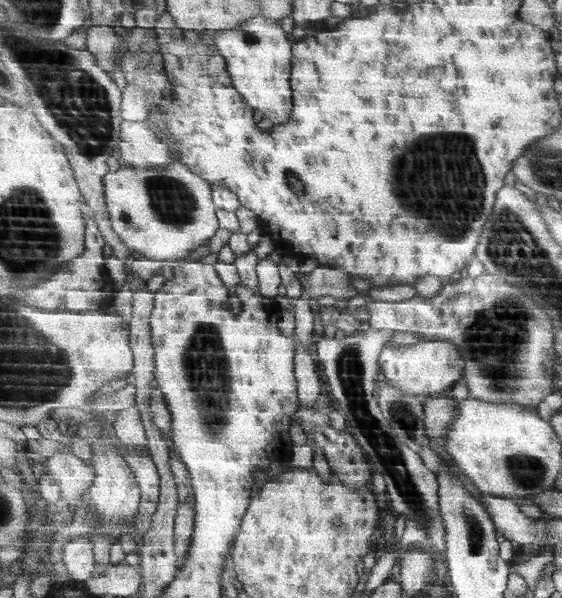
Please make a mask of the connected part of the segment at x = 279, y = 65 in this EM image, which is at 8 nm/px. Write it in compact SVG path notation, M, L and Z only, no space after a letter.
M256 16L245 21L236 29L218 31L214 41L219 52L227 60L235 88L243 95L246 103L256 111L270 113L267 119L274 126L288 123L292 117L293 44L280 22L266 16Z

